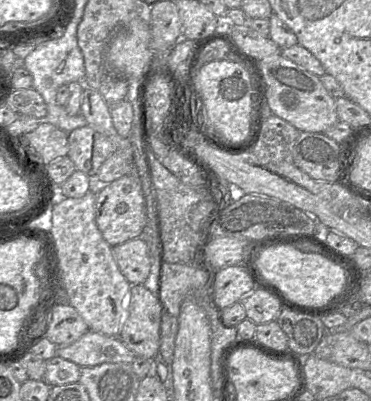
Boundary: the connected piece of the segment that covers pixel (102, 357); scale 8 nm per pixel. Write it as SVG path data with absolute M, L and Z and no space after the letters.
M88 331L79 340L66 347L57 347L57 356L80 367L93 367L103 363L127 363L137 357L119 337Z

